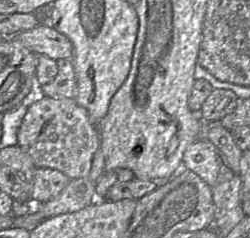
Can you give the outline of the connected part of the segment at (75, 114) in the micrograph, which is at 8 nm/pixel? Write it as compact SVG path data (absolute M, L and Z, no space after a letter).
M43 98L28 108L17 133L18 146L27 153L37 168L55 169L70 179L89 177L95 152L100 148L98 127L91 121L85 108L72 98Z

